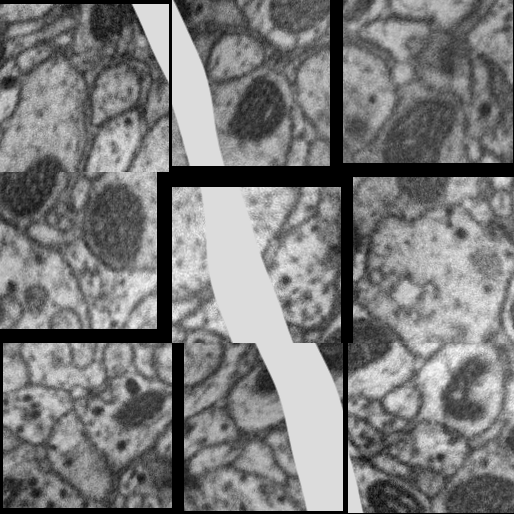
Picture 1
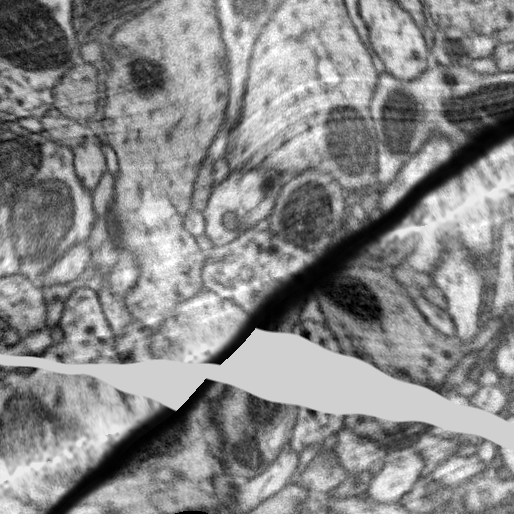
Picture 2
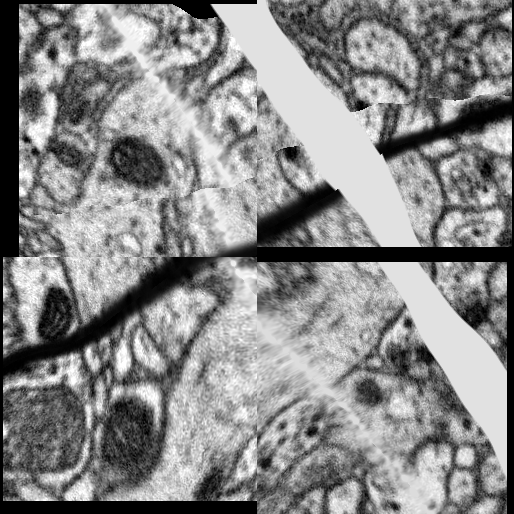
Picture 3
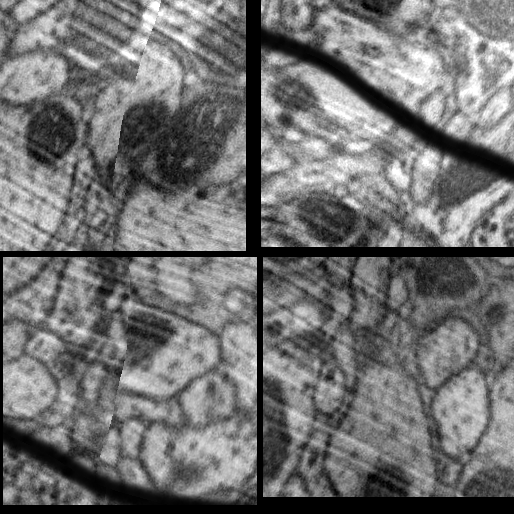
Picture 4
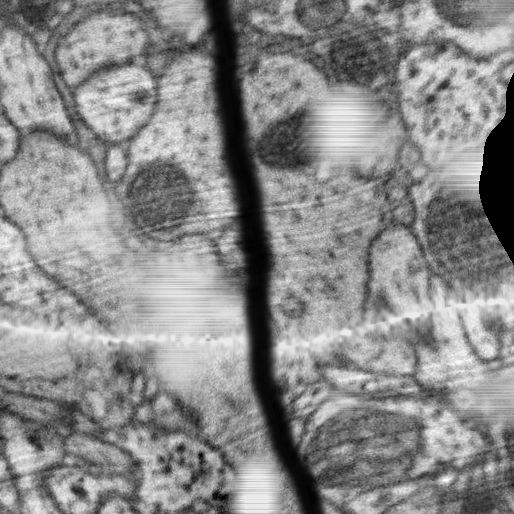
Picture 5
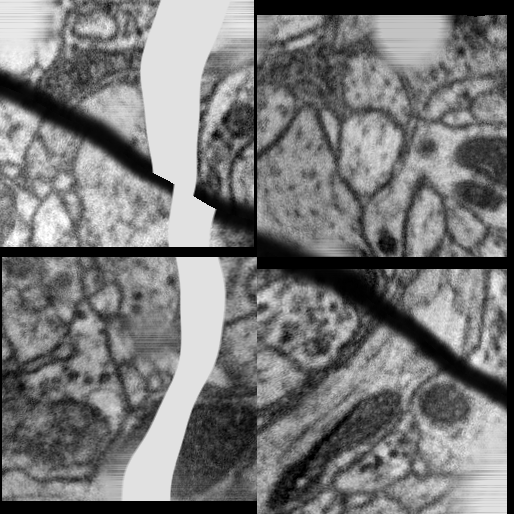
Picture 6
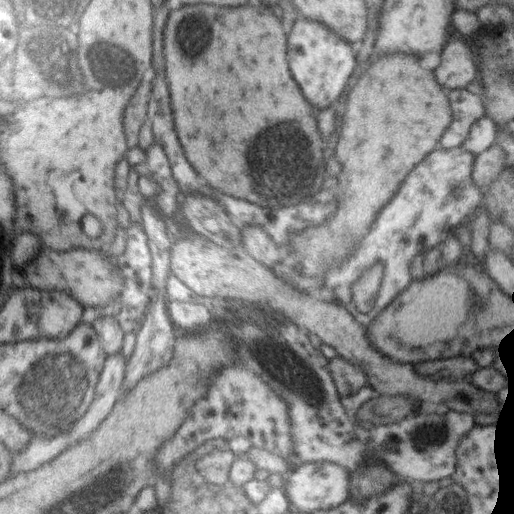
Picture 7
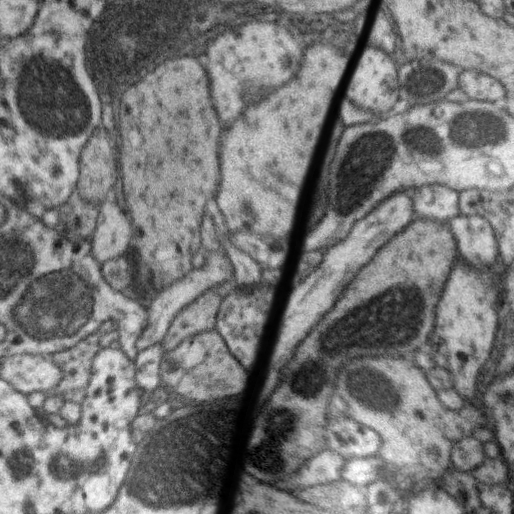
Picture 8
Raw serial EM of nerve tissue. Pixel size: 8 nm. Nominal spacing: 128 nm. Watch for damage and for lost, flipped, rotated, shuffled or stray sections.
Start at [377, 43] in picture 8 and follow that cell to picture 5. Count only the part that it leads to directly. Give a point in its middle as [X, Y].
[112, 39]

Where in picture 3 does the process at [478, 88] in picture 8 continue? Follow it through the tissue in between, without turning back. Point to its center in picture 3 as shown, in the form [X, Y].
[499, 53]

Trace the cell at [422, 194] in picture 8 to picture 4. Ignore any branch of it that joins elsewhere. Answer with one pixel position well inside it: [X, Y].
[331, 388]

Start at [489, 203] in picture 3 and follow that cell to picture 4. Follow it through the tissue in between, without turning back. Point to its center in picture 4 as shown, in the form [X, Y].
[312, 464]

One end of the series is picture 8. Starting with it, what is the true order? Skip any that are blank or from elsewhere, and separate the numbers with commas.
8, 2, 6, 3, 5, 7, 4, 1

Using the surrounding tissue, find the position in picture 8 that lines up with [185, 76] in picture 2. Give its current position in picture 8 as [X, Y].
[176, 140]

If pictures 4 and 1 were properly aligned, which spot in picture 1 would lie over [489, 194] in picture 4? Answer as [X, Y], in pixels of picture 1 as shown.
[129, 452]

